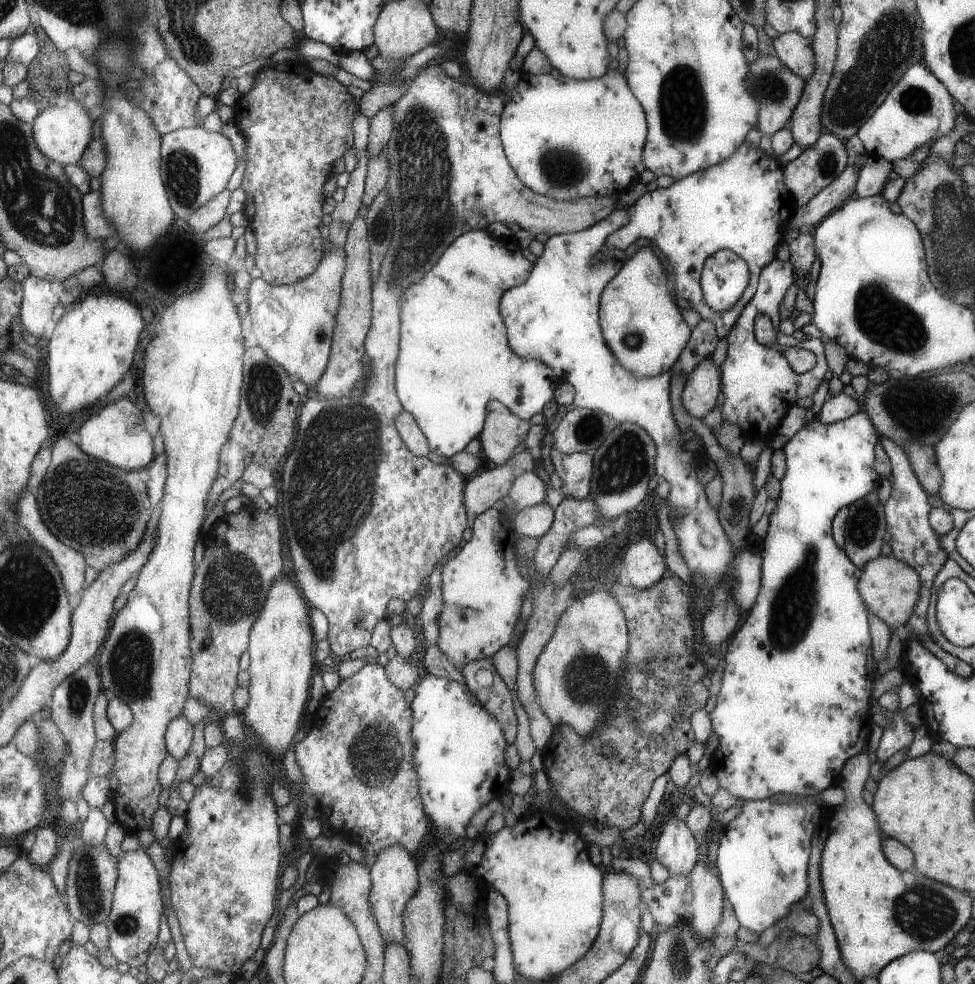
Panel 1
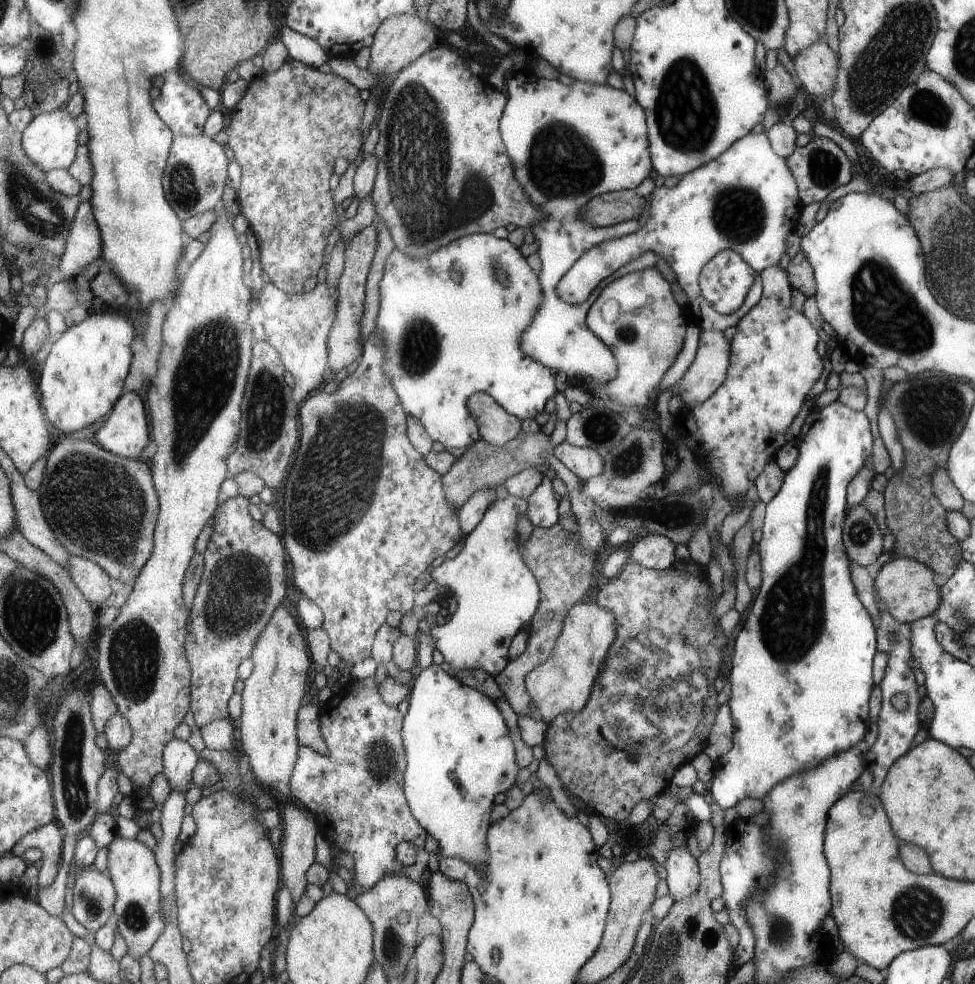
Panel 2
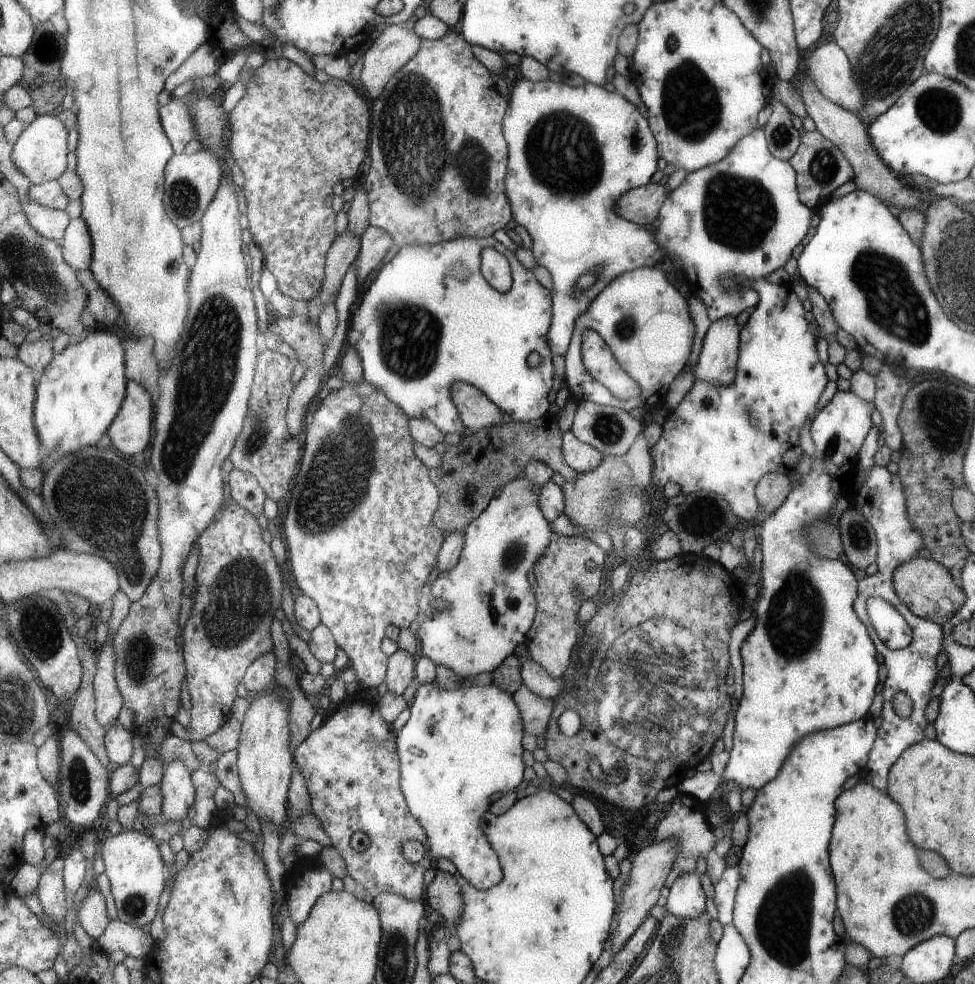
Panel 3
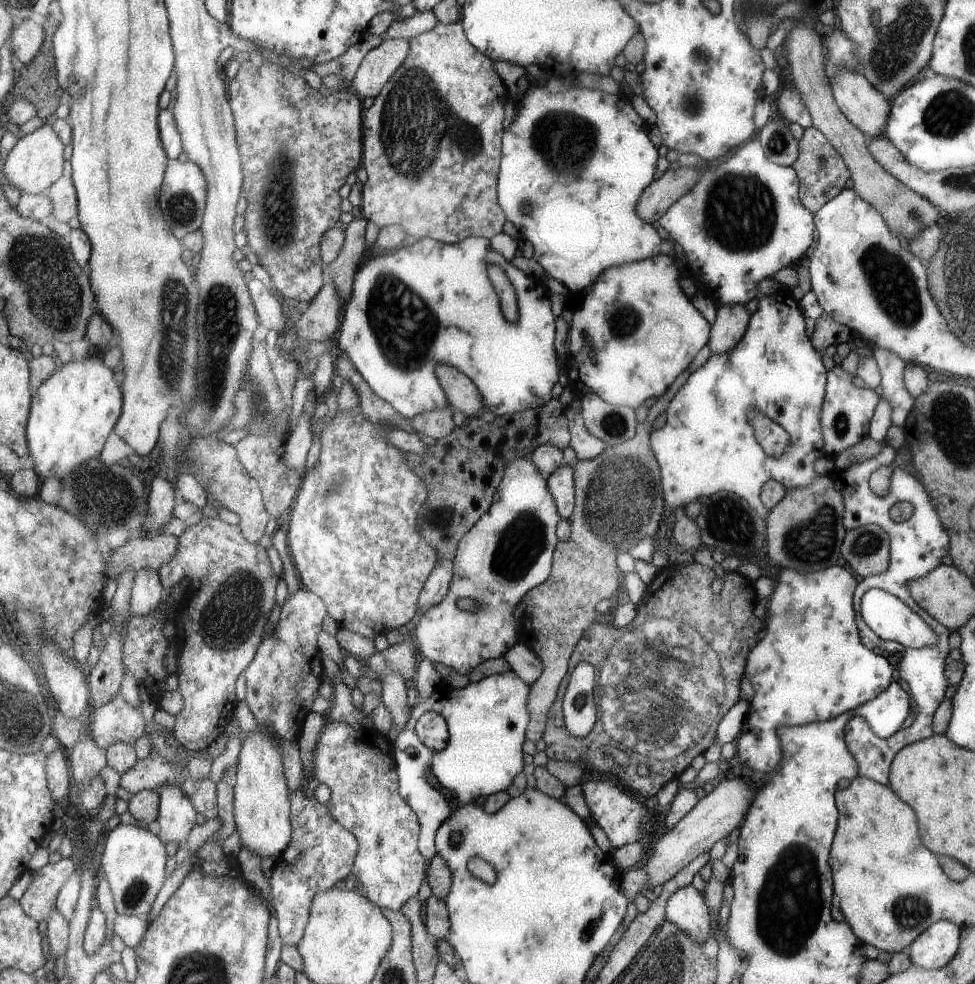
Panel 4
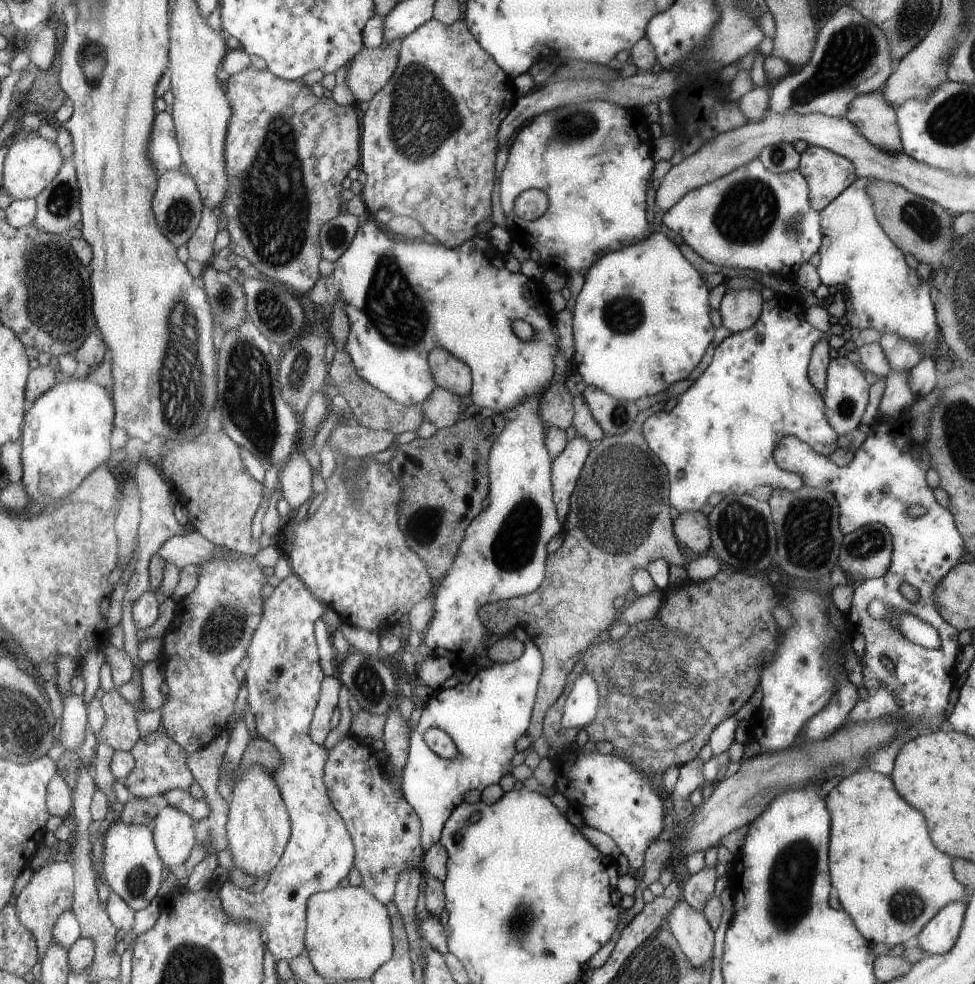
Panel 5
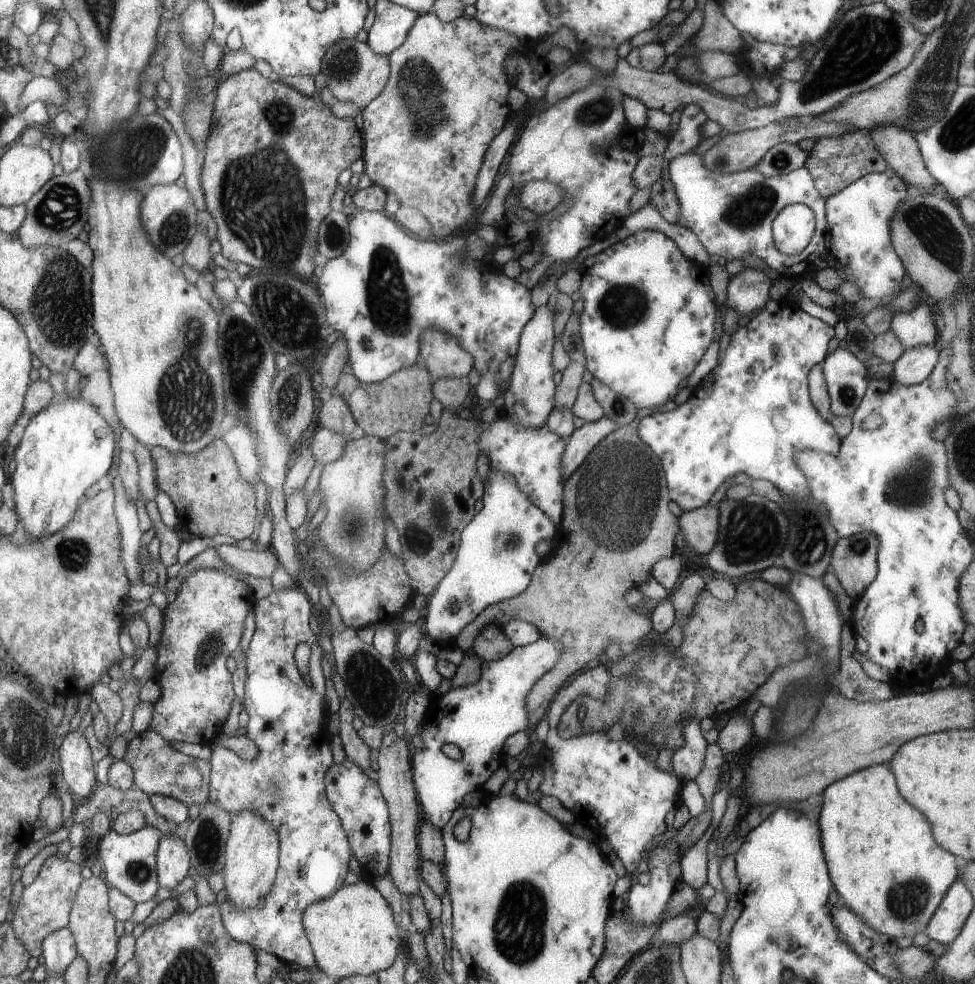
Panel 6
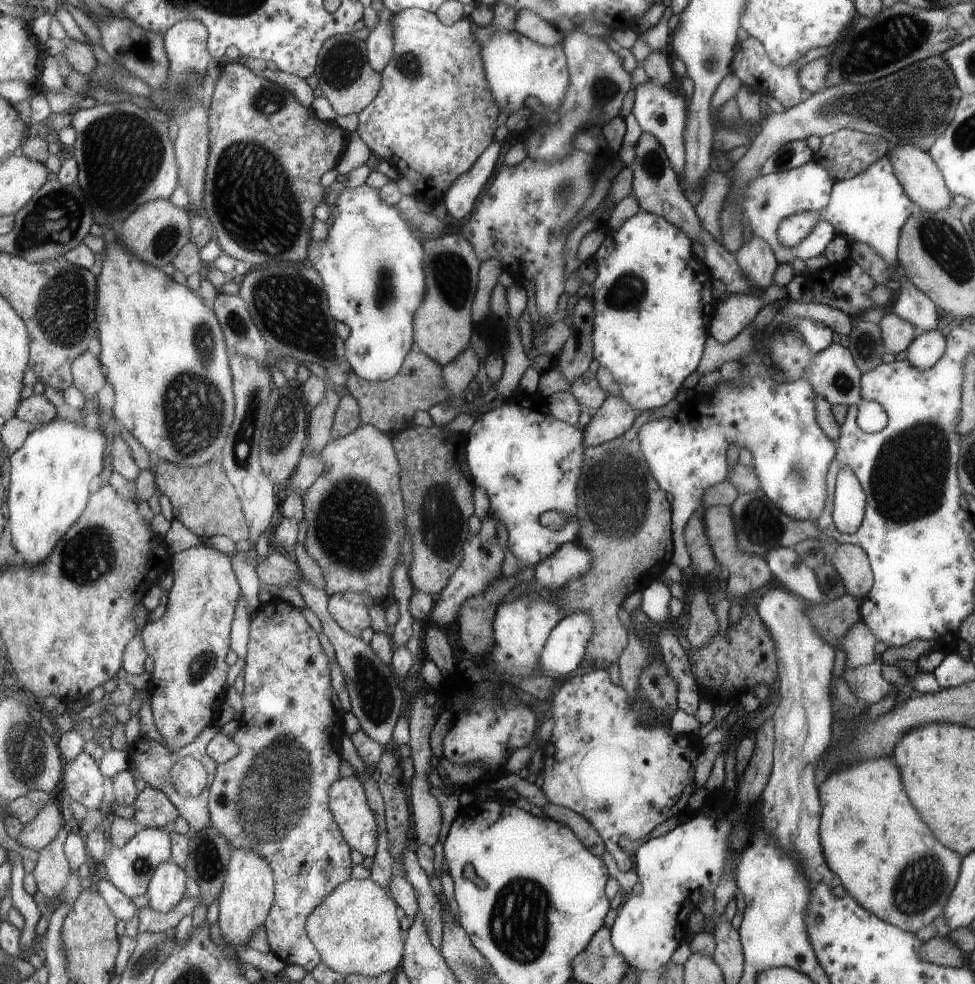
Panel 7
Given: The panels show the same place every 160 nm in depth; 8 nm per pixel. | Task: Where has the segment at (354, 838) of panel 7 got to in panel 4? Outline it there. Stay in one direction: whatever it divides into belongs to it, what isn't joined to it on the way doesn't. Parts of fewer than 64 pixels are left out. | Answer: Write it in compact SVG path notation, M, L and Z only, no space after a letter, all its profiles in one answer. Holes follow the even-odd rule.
M328 721L322 728L313 750L313 776L315 783L323 782L330 790L326 803L331 818L353 832L358 839L358 852L351 874L365 889L367 898L380 909L398 911L411 897L425 878L425 859L417 851L417 816L398 793L398 771L392 754L393 746L386 738L374 732L357 730L348 724Z

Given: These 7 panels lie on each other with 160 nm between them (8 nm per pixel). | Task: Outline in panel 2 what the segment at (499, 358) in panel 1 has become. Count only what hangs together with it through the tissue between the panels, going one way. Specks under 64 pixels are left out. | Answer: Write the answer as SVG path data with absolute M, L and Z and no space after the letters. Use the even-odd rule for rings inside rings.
M473 233L456 238L454 241L448 242L445 246L439 247L420 259L410 257L407 253L395 248L389 252L378 284L378 313L372 332L378 333L380 344L384 347L382 371L386 375L387 380L390 380L391 386L394 387L399 402L402 403L403 410L407 415L417 417L417 420L421 422L433 442L439 442L445 450L449 448L467 448L474 440L480 437L474 415L466 407L466 398L477 391L487 393L507 411L507 414L515 415L520 421L524 418L533 418L535 414L539 414L543 410L543 404L556 391L553 372L546 366L541 366L539 361L535 362L529 356L523 356L521 350L519 350L519 334L529 326L533 312L538 310L541 302L542 288L540 284L537 284L535 272L531 272L531 268L527 266L525 258L519 254L519 250L515 246L511 245L507 240L497 240L492 233ZM499 271L504 274L506 278L505 283L497 282ZM453 274L457 274L459 280L453 280L451 278Z

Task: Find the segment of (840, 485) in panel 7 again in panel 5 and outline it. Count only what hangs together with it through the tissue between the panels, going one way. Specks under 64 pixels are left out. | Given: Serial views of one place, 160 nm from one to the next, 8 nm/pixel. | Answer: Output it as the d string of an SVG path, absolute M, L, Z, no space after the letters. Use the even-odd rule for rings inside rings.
M775 300L765 301L762 304L760 317L752 327L727 335L716 347L713 347L714 353L712 354L711 362L709 362L705 370L690 384L690 387L687 388L685 392L676 396L677 403L671 411L658 411L645 418L642 422L643 438L646 439L647 446L650 447L650 450L654 451L667 467L667 474L670 478L670 503L679 513L698 510L706 503L707 497L712 492L722 492L725 495L733 493L736 495L745 495L748 494L752 488L759 485L767 485L773 489L787 489L790 491L801 488L804 485L802 476L779 468L773 457L775 444L779 442L782 437L791 436L798 438L801 442L807 443L820 455L830 455L833 450L838 447L836 430L825 417L825 403L821 402L819 392L815 390L815 387L810 383L809 379L809 354L812 353L812 350L821 339L821 336L823 336L823 334L821 334L819 330L815 330L813 326L809 326L809 324L803 320L803 314L801 314L801 310L799 310L797 306L795 306L795 316L791 316L791 314L787 312L787 308L783 306L783 302L775 302Z

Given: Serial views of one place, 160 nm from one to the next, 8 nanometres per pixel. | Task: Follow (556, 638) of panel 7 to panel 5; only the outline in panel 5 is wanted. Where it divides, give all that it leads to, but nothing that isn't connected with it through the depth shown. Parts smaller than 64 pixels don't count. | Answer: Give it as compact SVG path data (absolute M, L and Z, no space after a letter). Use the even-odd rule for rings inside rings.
M535 638L523 642L523 652L517 660L508 663L491 663L477 673L467 684L457 683L450 688L437 689L427 696L417 725L410 733L406 763L400 776L400 790L403 798L410 803L418 814L421 824L421 846L429 848L441 836L442 826L448 820L455 806L461 802L461 796L469 788L481 790L487 784L495 784L503 774L511 770L509 762L516 753L515 740L521 736L519 728L528 728L530 714L533 712L534 700L537 696L538 681L542 674L542 656ZM435 727L442 730L454 742L458 752L452 759L437 756L423 740L424 730Z

